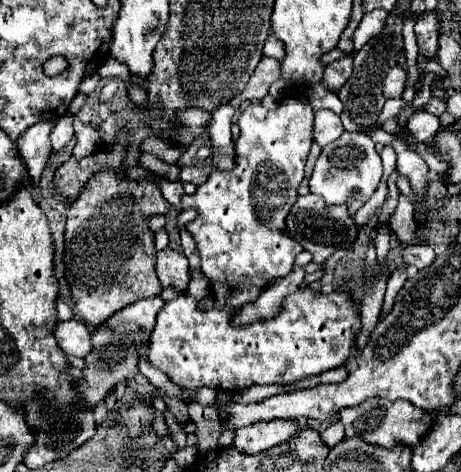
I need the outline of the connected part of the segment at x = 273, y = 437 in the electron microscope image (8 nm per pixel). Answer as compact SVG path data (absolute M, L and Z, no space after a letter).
M296 420L258 422L256 426L246 426L236 430L234 448L246 454L258 454L280 442L288 442L288 438L294 438L294 434L298 432L300 432L300 426Z

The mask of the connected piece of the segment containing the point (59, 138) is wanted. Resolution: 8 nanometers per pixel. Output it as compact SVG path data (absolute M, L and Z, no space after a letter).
M66 114L58 120L56 128L52 130L52 146L54 150L62 150L72 138L74 138L74 128L72 128L72 114Z

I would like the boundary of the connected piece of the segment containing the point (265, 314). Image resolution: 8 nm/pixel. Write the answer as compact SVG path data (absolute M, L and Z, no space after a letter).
M294 266L292 272L278 280L276 284L272 284L268 290L264 290L260 294L260 298L256 302L250 302L250 304L244 304L238 314L234 316L234 324L236 326L246 326L250 322L258 322L258 320L266 320L266 318L272 318L276 314L276 310L280 310L280 304L286 296L290 296L292 292L296 292L302 282L304 282L304 268L302 266Z

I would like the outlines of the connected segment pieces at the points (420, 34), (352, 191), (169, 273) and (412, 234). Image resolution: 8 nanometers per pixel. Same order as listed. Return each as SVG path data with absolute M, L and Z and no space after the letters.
M428 12L416 22L416 38L420 54L434 58L438 52L438 16L436 12Z
M344 132L336 142L322 148L310 178L310 192L322 196L328 206L344 204L350 214L356 214L356 210L374 194L380 178L382 162L374 150L374 142L362 132Z
M164 248L156 256L156 274L162 282L162 286L174 286L178 290L186 290L188 286L188 258L182 252L176 252L172 248Z
M400 194L398 206L390 218L390 228L399 240L406 244L423 244L416 237L416 224L414 223L414 205L411 199Z

